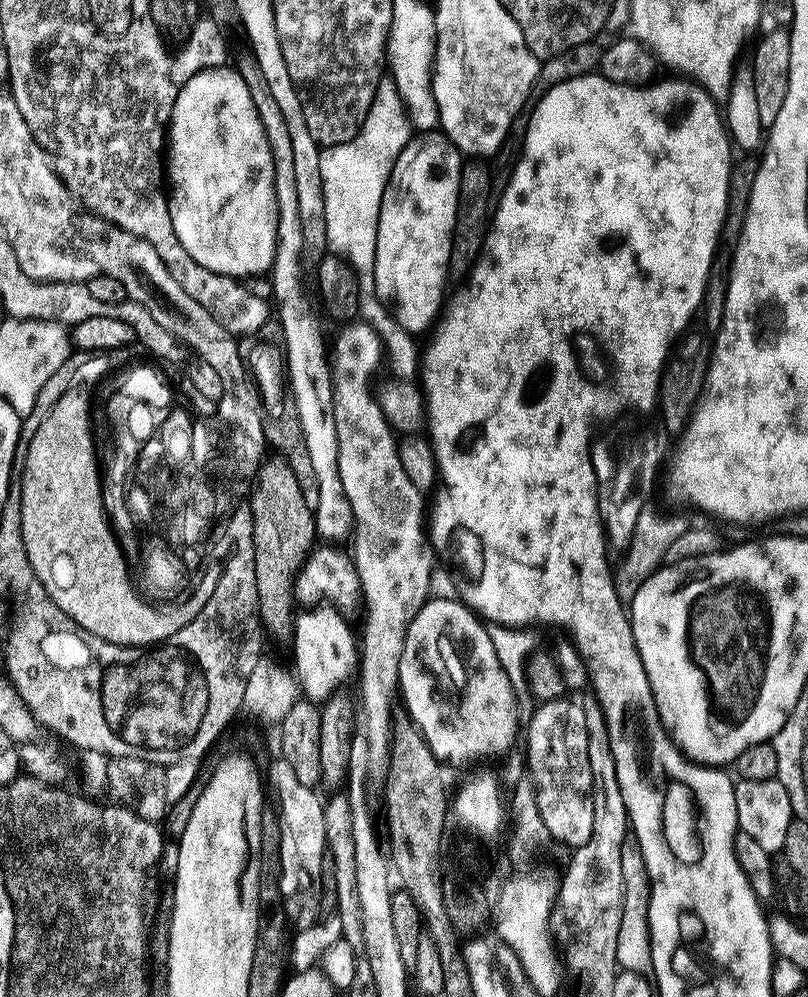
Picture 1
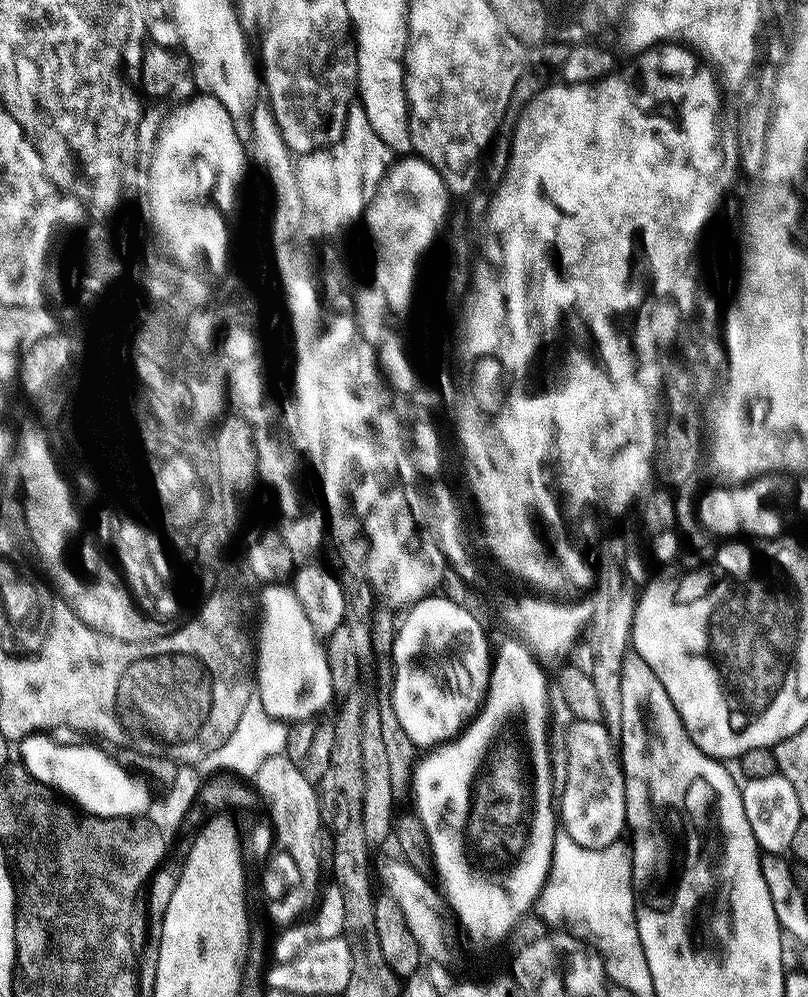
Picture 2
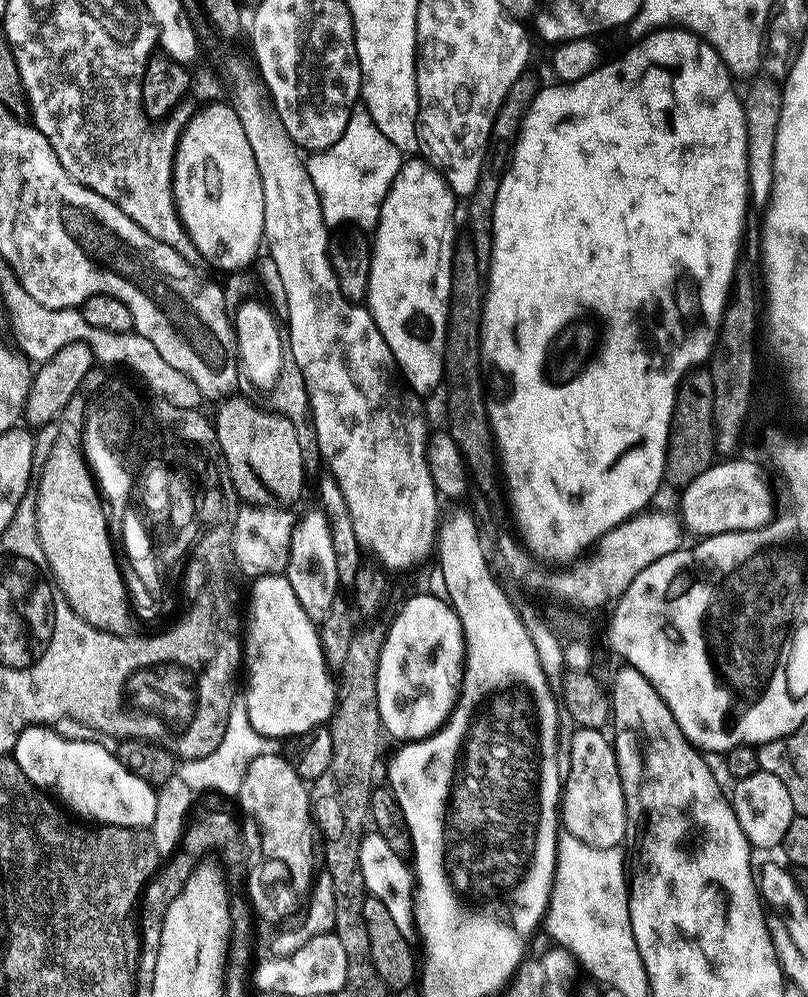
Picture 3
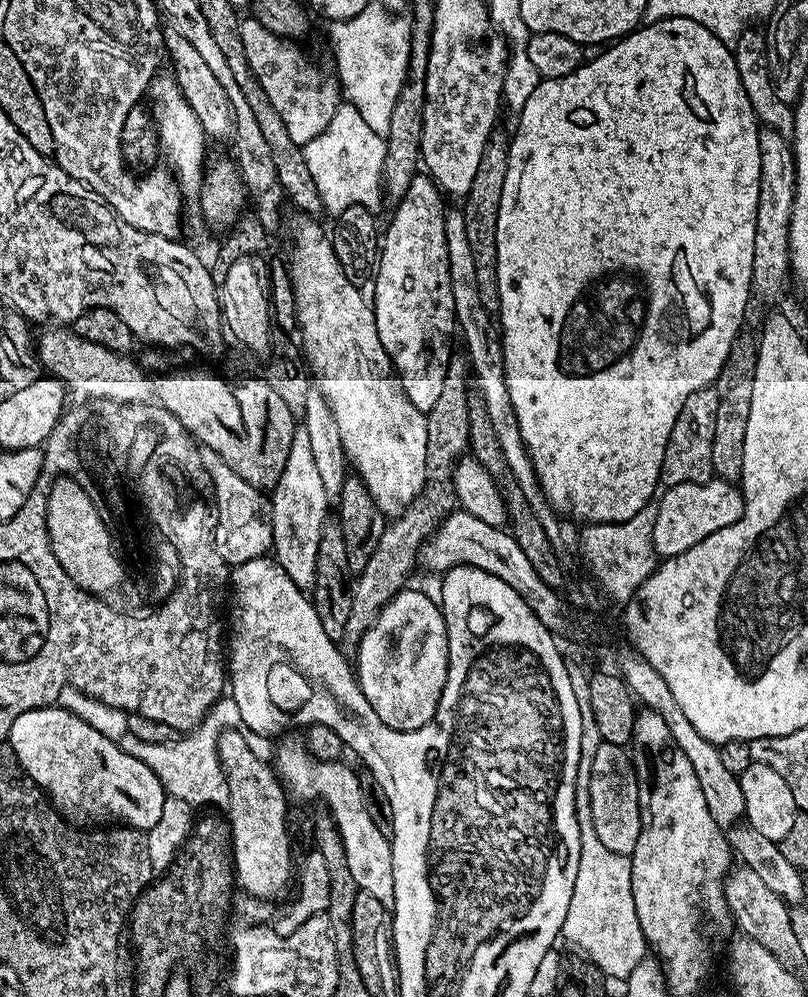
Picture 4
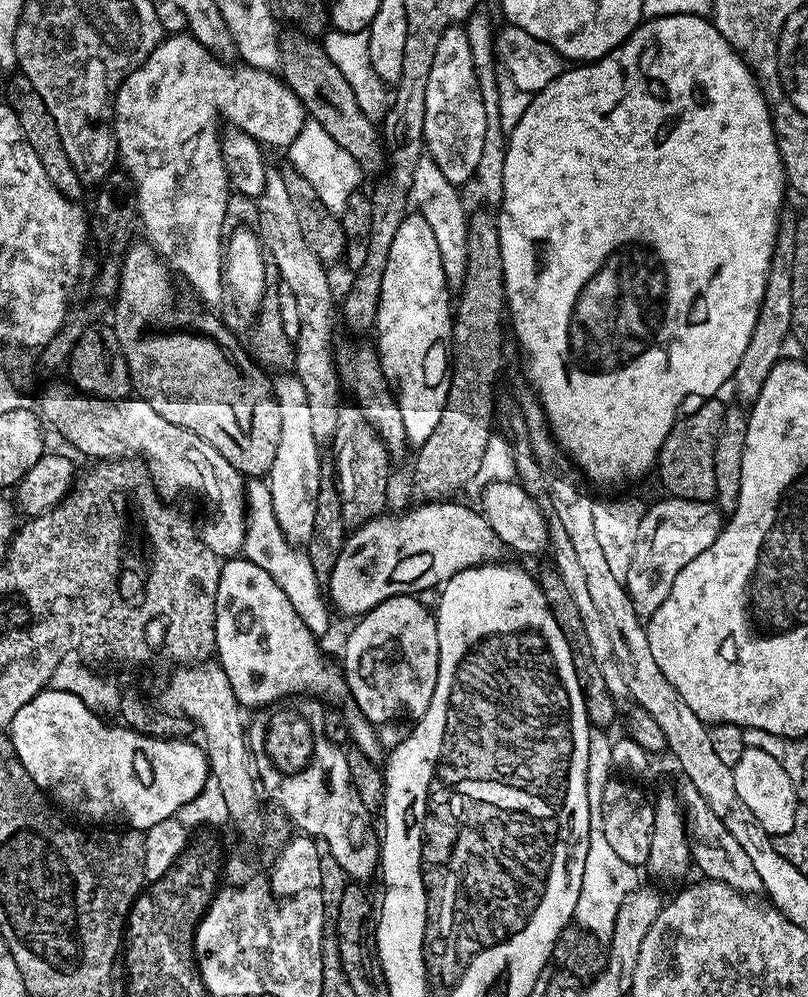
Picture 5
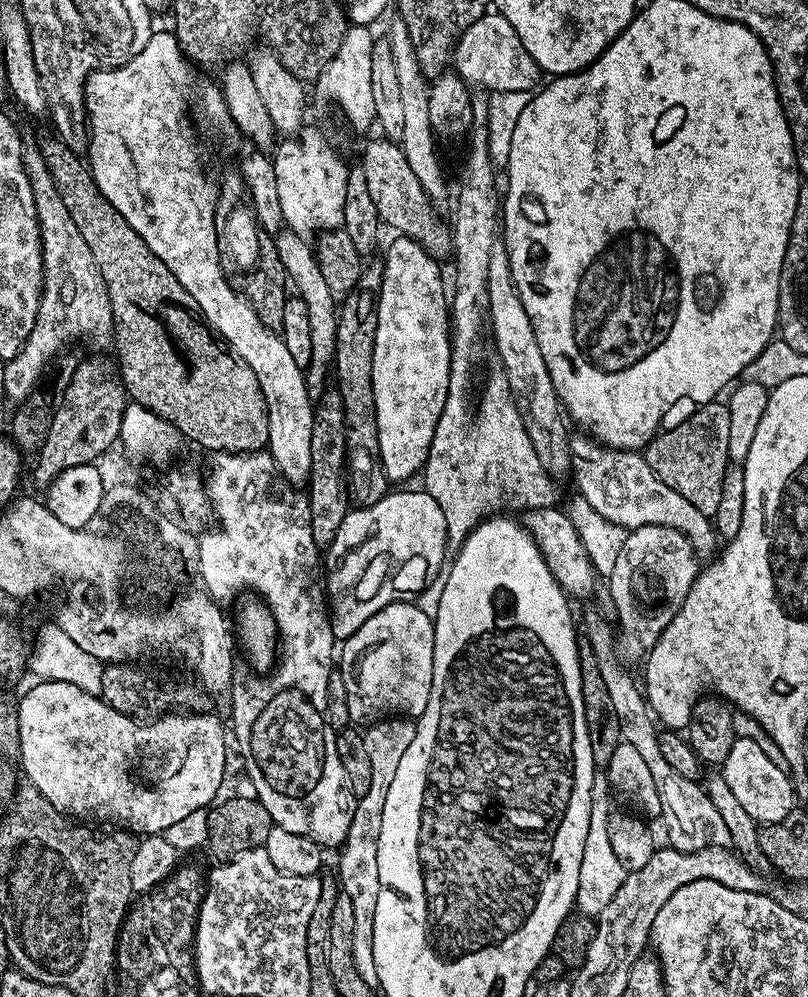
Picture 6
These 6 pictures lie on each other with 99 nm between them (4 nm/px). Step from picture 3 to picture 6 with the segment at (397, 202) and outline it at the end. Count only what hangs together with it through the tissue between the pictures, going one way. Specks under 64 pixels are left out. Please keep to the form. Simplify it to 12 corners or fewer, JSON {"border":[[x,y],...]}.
{"border":[[382,257],[372,390],[389,481],[419,473],[448,397],[441,265]]}

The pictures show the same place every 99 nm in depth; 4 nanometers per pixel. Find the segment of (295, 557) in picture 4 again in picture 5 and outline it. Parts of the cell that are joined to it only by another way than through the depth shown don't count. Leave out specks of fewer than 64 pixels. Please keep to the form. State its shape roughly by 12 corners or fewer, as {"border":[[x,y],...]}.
{"border":[[295,374],[275,377],[282,418],[266,480],[291,544],[314,534],[321,445]]}

